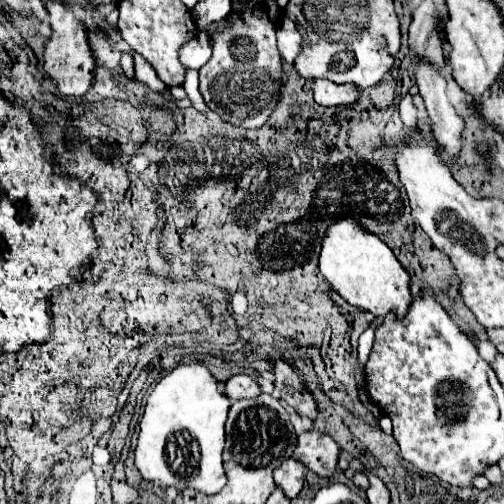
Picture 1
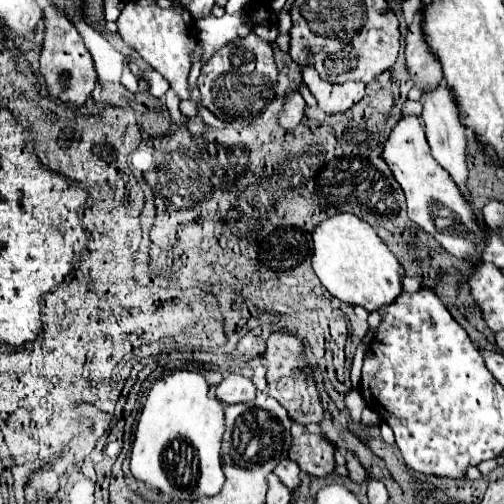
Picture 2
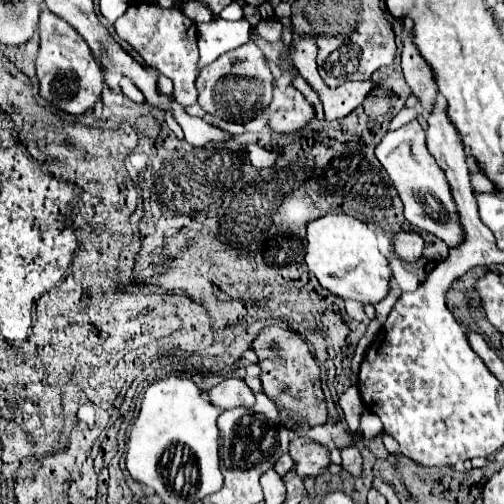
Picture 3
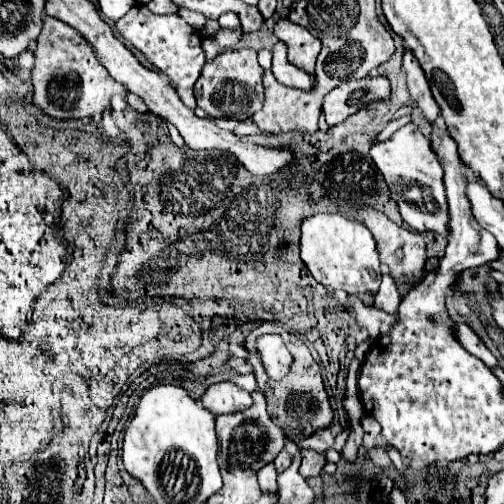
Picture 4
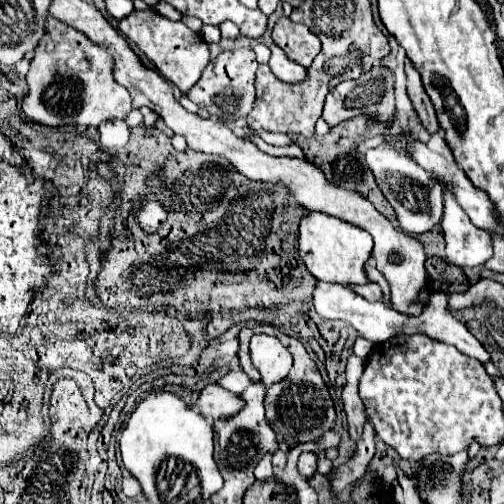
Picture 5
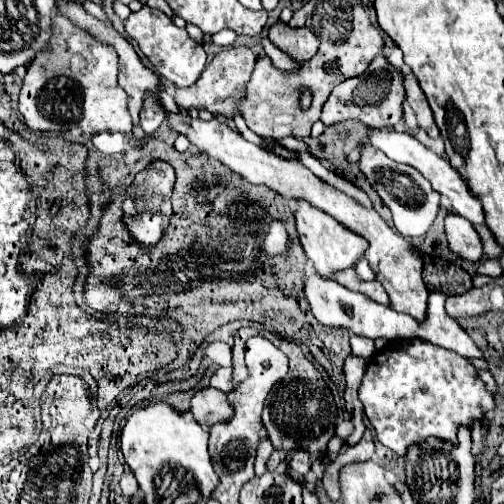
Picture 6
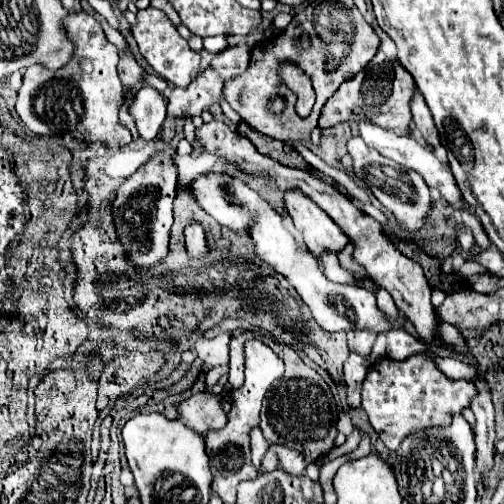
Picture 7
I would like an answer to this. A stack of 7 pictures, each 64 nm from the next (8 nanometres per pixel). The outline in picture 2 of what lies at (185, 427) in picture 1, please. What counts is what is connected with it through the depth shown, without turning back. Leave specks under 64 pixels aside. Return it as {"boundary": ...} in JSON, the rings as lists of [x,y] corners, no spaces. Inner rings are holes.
{"boundary":[[[174,370],[160,378],[146,398],[134,432],[132,474],[162,494],[170,494],[174,502],[214,496],[226,480],[220,464],[222,434],[224,404],[216,400],[206,378],[198,372]]]}

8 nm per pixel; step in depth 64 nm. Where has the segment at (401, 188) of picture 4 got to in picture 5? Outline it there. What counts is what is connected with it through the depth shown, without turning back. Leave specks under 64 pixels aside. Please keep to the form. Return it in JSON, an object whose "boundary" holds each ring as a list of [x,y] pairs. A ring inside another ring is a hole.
{"boundary":[[[382,144],[378,148],[368,150],[366,164],[372,170],[384,196],[394,206],[400,228],[404,232],[418,236],[440,224],[442,214],[444,214],[442,184],[436,180],[436,176],[432,176],[432,172],[428,172],[426,168],[420,168],[420,164],[416,164],[416,160],[412,160],[412,156],[408,156],[406,152],[394,150],[390,144]]]}

